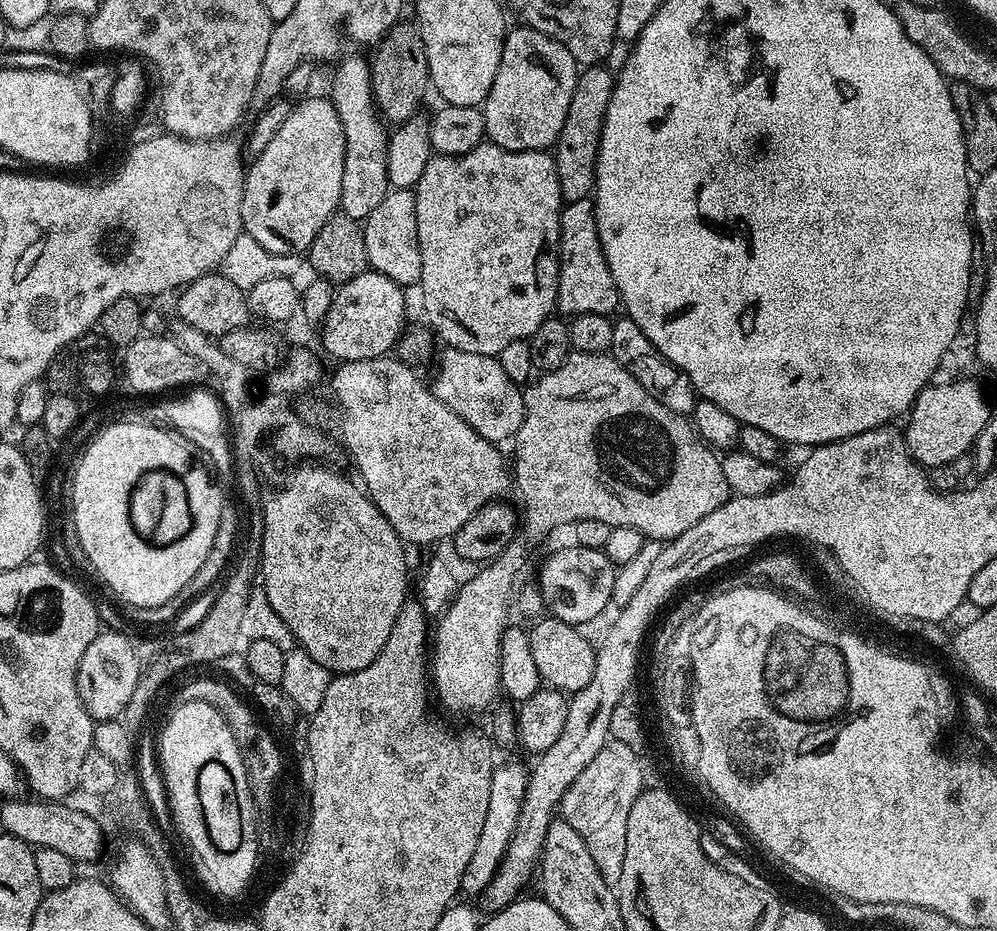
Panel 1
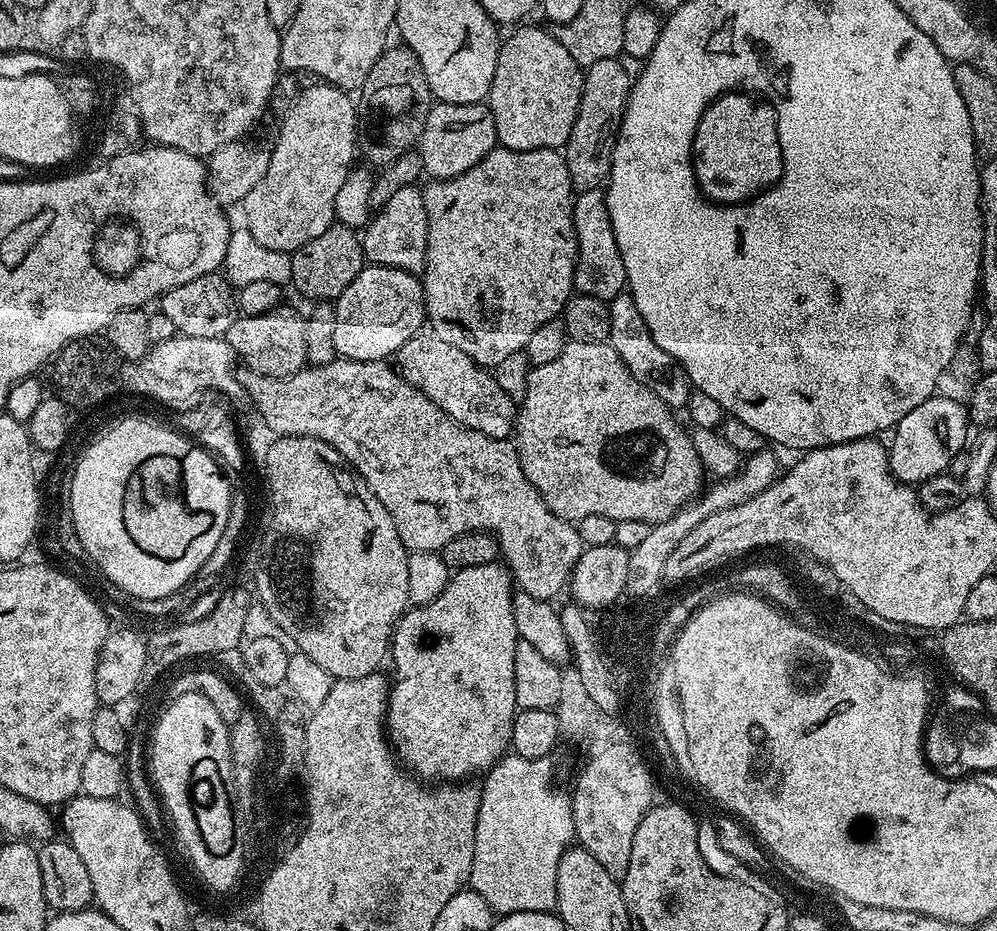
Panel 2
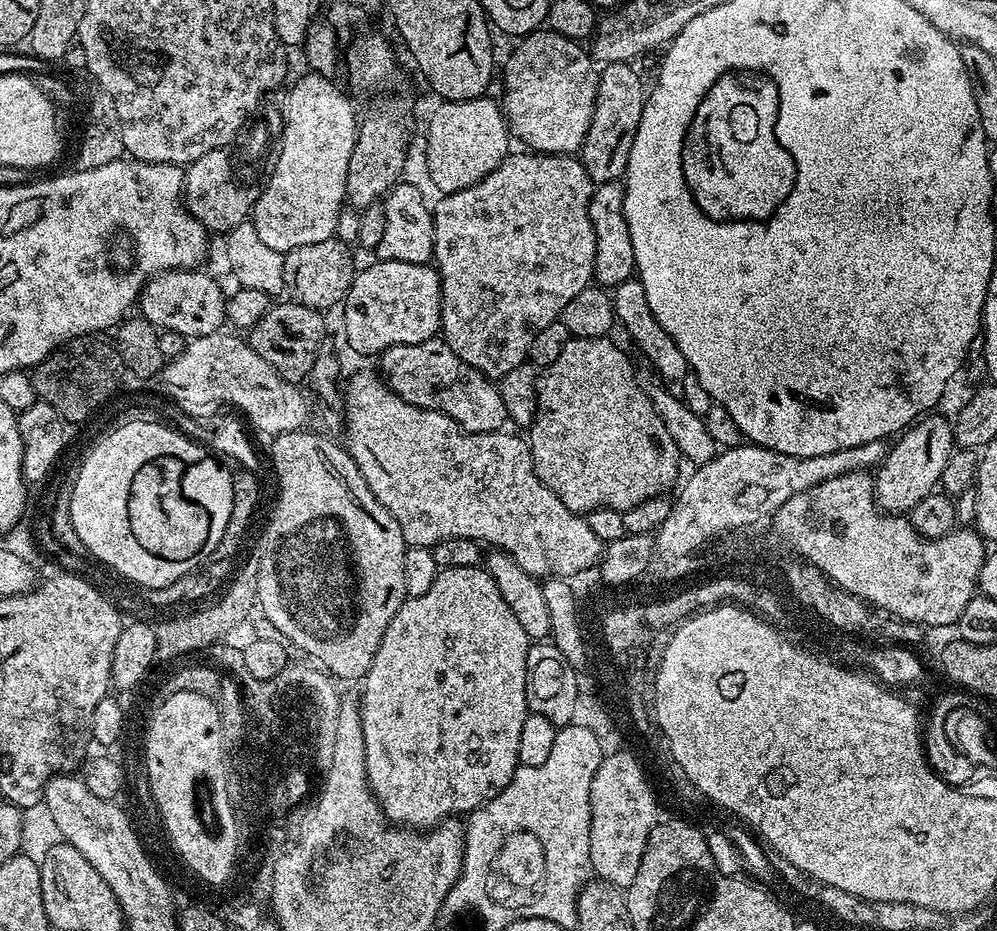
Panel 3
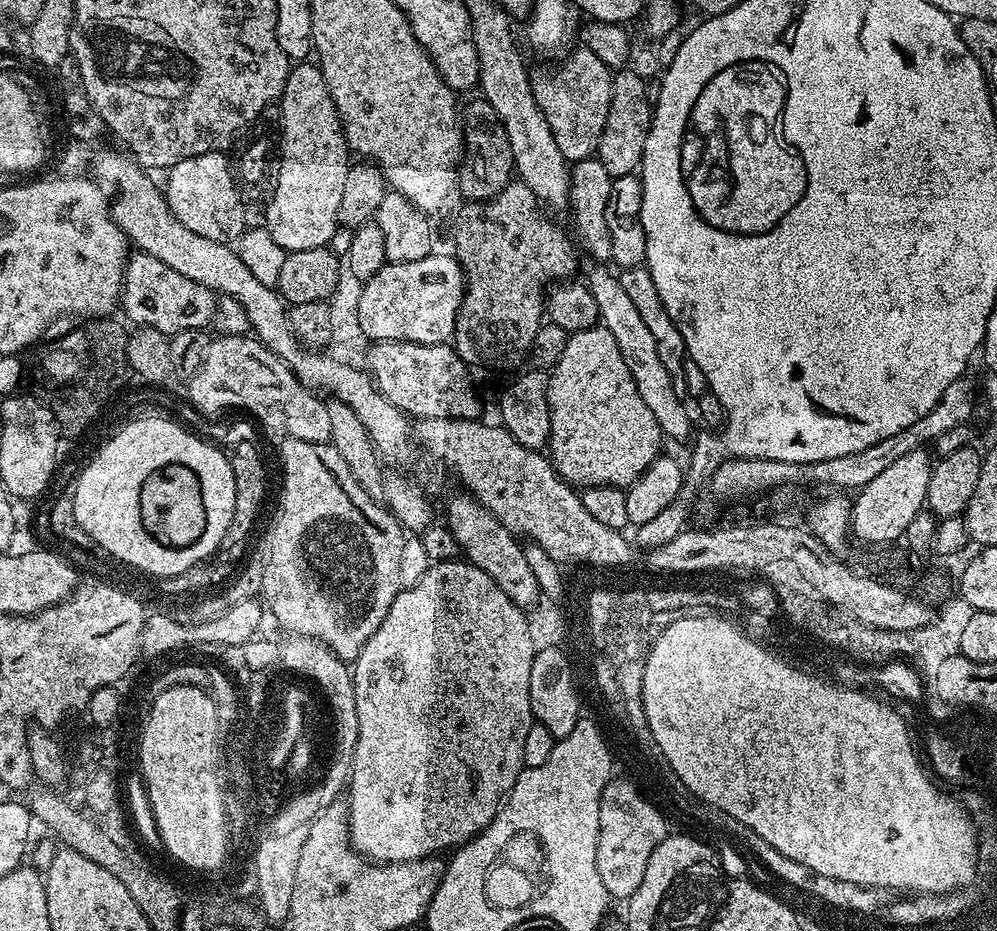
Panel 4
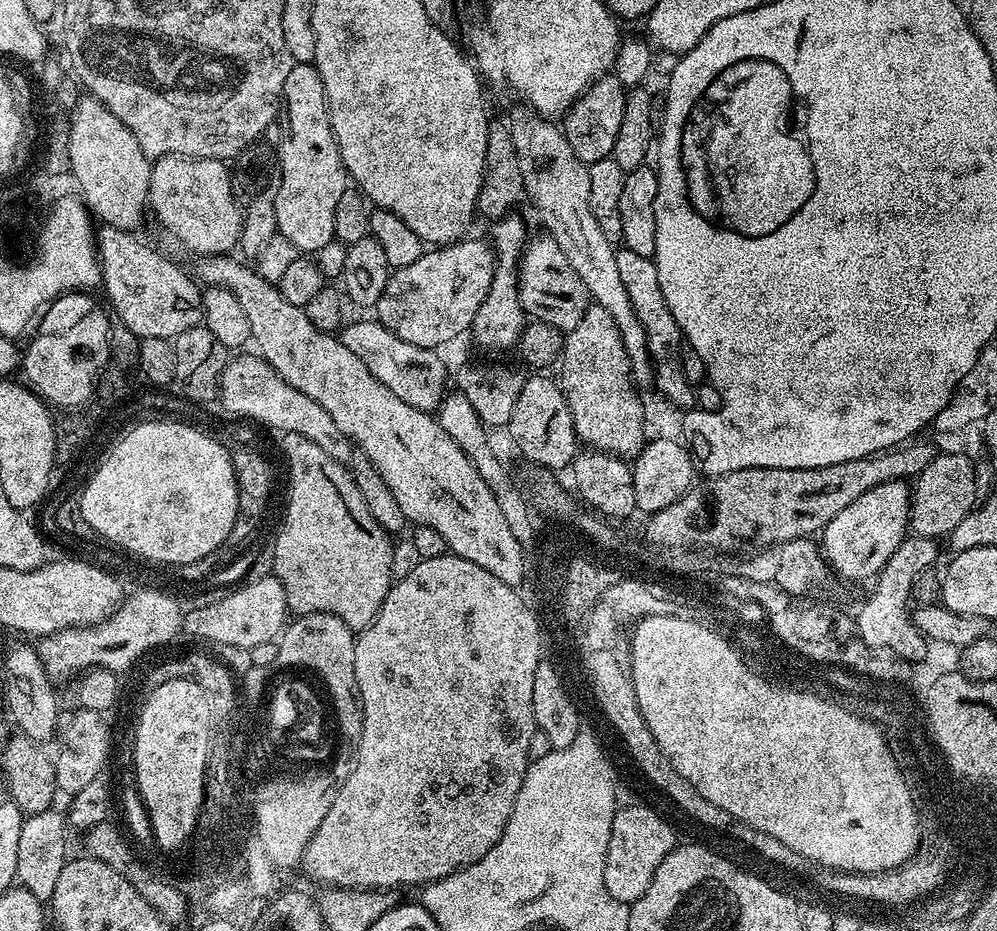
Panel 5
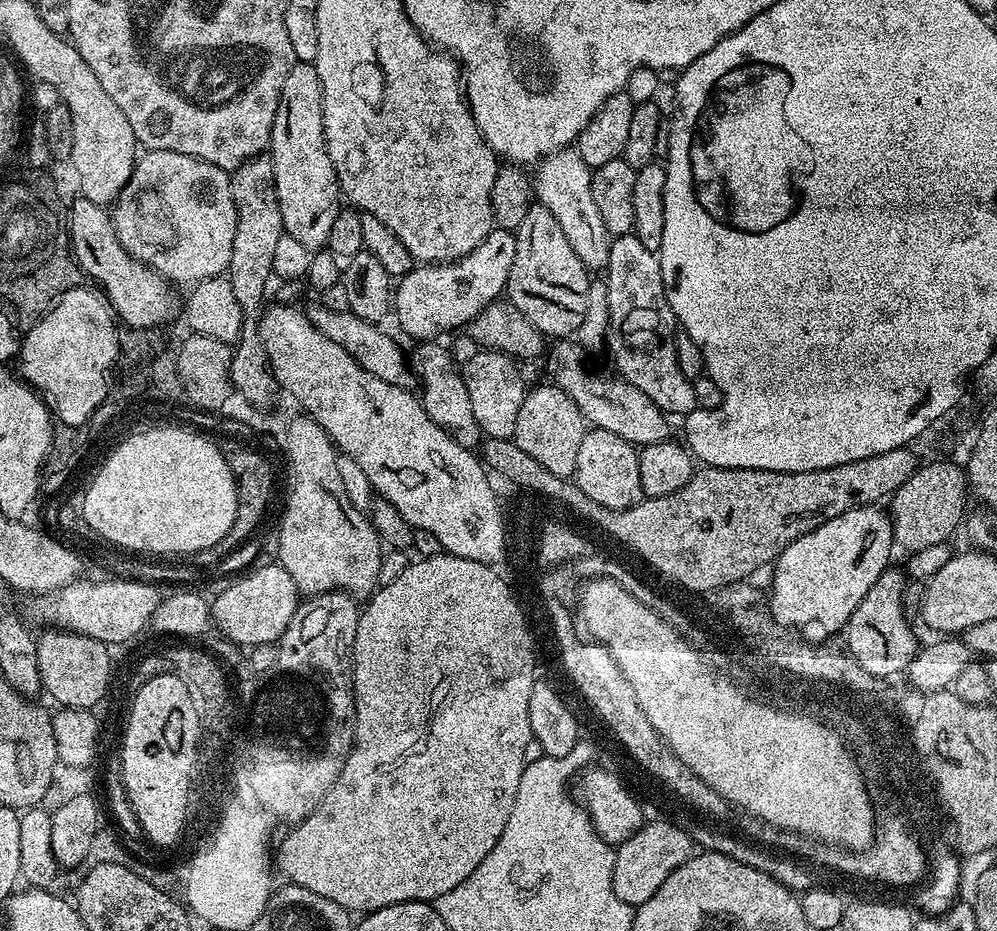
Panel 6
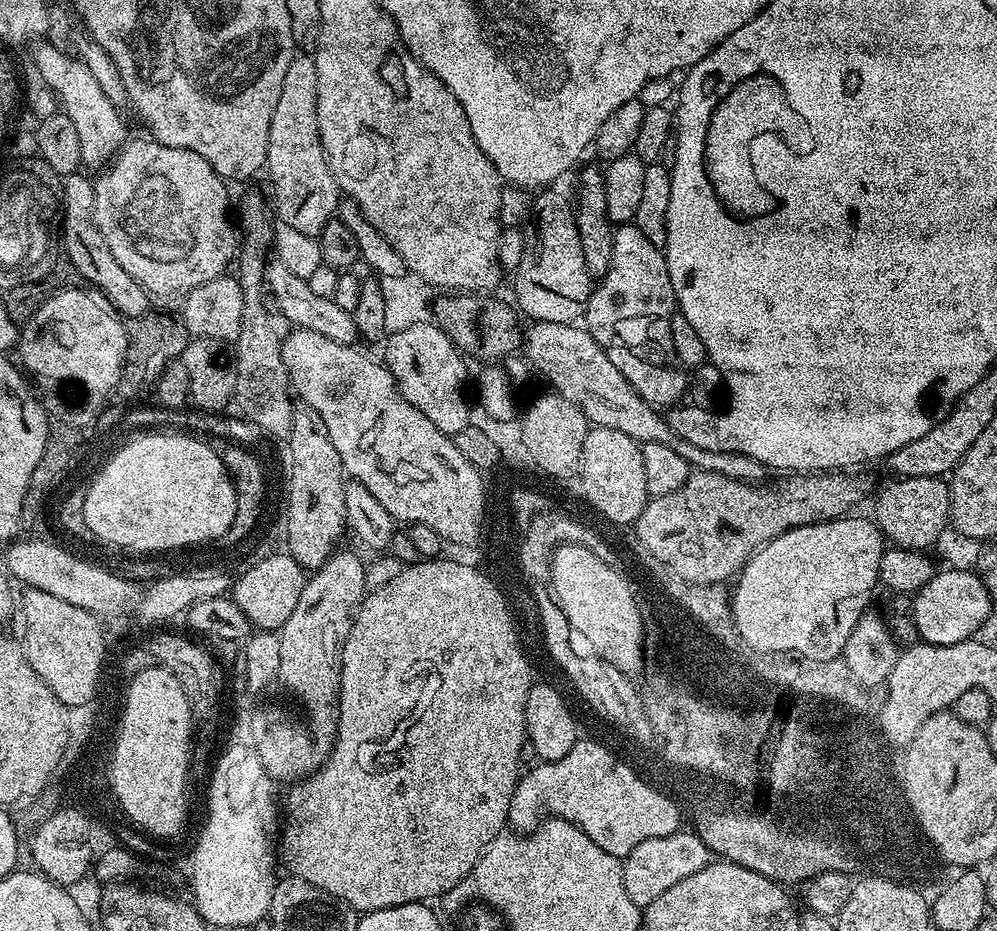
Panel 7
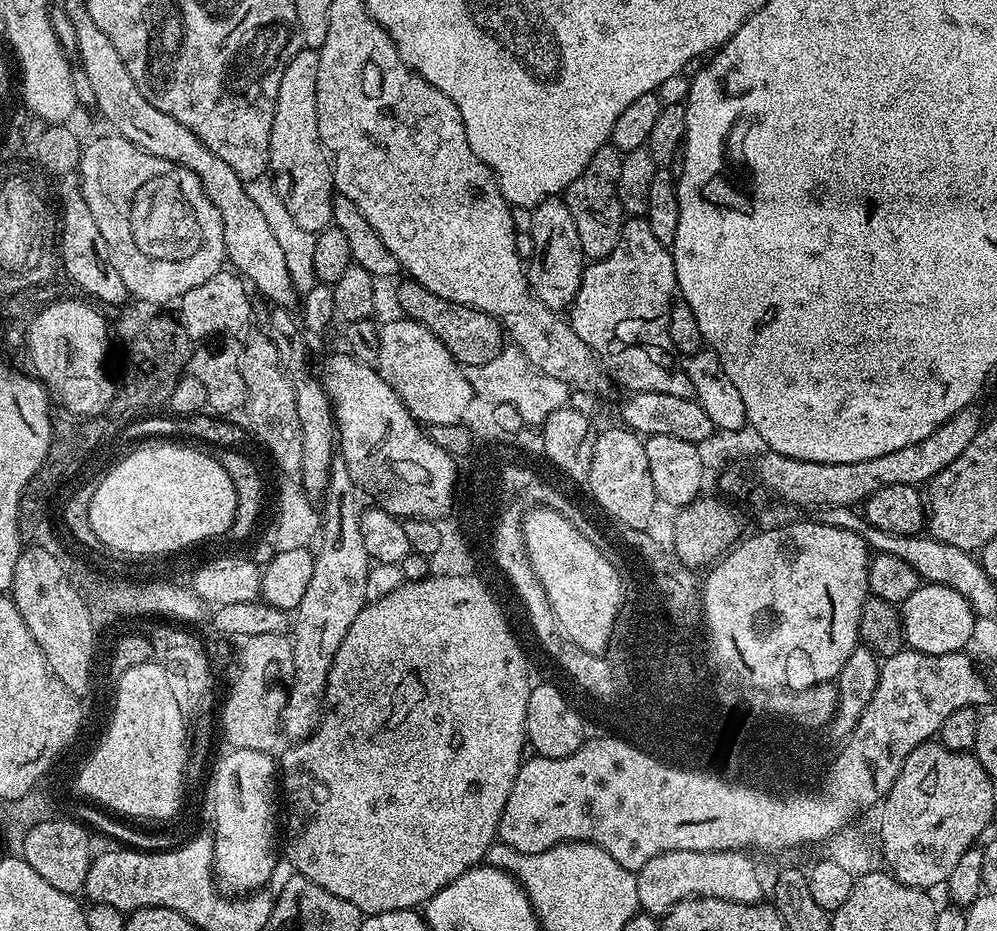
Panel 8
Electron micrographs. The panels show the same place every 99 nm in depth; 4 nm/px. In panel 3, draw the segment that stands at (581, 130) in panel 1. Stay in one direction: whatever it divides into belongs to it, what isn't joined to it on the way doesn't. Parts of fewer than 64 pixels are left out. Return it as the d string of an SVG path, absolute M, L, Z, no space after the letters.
M628 62L618 64L604 64L599 69L596 81L596 101L594 114L590 118L590 130L586 130L586 138L582 142L578 153L580 165L592 179L593 185L605 184L611 180L619 181L624 174L624 167L630 154L630 146L634 142L634 134L638 130L638 122L642 120L642 110L646 99L646 84Z

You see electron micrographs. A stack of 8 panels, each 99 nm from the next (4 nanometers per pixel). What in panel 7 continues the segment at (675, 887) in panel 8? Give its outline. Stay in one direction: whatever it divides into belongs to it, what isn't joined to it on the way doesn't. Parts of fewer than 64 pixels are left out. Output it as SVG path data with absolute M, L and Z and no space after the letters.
M678 830L662 838L646 838L630 850L628 856L623 857L624 881L626 894L630 899L641 906L654 902L658 894L666 894L670 886L682 882L682 878L690 878L690 874L698 874L710 863L709 849L703 844L700 837L692 830Z

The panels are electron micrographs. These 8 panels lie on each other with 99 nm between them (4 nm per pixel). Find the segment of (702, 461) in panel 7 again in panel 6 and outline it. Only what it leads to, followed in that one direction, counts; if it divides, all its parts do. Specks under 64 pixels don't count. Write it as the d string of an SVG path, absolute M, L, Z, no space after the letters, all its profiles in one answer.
M560 338L555 341L552 348L552 360L556 363L556 377L554 383L578 406L578 410L584 416L585 421L591 427L610 430L610 434L618 434L618 438L626 438L626 442L637 446L645 444L657 444L669 439L669 417L638 386L629 384L623 378L607 380L596 372L588 369L584 361L585 349L572 338Z

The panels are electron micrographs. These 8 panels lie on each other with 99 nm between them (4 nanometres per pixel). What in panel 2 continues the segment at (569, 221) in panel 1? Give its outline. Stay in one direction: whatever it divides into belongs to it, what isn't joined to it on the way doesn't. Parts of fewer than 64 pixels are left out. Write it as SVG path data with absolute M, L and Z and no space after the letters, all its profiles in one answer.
M603 187L579 193L572 202L572 225L576 231L576 269L572 287L581 296L609 301L625 291L628 279L626 266L622 266L622 254L618 254L618 242L614 239L614 226L610 222L610 210L606 206Z

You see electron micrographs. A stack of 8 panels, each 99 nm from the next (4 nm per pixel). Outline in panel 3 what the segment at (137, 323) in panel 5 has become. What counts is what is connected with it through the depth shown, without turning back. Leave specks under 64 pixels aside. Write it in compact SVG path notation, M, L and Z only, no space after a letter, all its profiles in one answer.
M204 270L160 272L144 284L138 301L139 315L149 320L158 330L177 332L185 338L214 334L225 327L228 314L226 292Z

